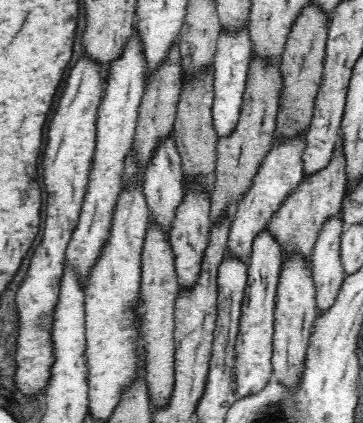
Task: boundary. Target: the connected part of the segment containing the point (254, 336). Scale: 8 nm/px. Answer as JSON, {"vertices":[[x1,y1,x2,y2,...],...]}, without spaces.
{"vertices":[[268,227,261,228,253,238,247,270,247,286,245,298,241,306,239,333,237,336,238,351,236,378,238,392,247,395,259,391,273,374,271,365,274,307,276,288,278,286,278,271,283,261,282,243,270,233]]}

